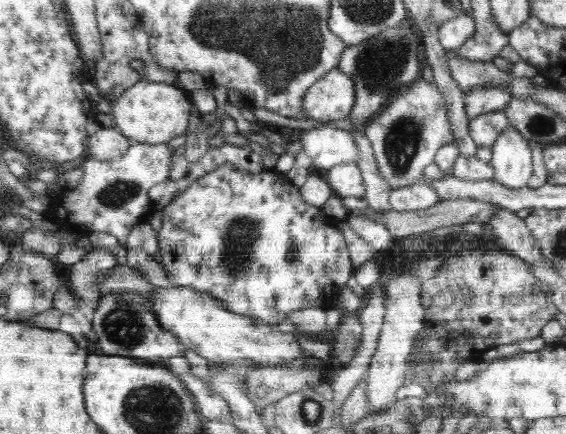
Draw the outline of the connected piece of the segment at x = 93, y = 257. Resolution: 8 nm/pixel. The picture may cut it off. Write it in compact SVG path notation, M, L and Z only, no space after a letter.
M94 248L86 252L82 260L70 265L70 285L67 287L76 300L83 299L97 304L100 298L97 283L103 280L103 273L118 265L116 256L111 252Z

